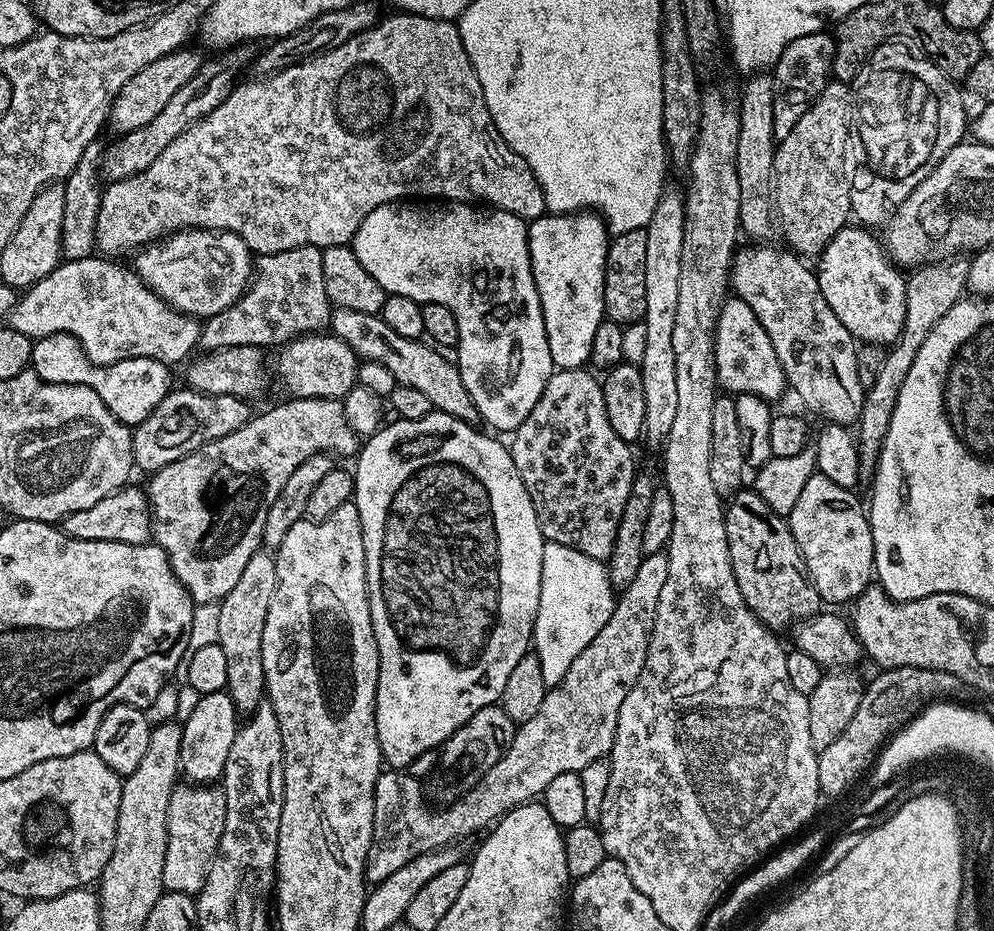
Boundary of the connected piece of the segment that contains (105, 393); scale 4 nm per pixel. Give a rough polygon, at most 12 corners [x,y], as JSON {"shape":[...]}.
{"shape":[[43,336],[31,371],[85,384],[124,424],[170,391],[169,365],[135,356],[89,363],[73,336]]}

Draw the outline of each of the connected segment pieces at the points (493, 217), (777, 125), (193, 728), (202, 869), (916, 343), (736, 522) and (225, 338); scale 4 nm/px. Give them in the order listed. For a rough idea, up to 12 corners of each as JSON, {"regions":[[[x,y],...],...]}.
{"regions":[[[383,204],[352,253],[458,318],[460,381],[515,433],[554,371],[528,224]],[[837,41],[786,46],[771,77],[777,141],[833,79]],[[227,691],[182,721],[180,772],[208,786],[224,774],[238,727]],[[173,791],[165,893],[204,889],[226,826],[223,791]],[[964,264],[909,275],[906,318],[865,391],[861,473],[877,467],[926,334],[963,297]],[[755,490],[727,501],[738,590],[776,626],[821,611],[788,529]],[[322,251],[261,255],[208,350],[281,345],[329,323]]]}

